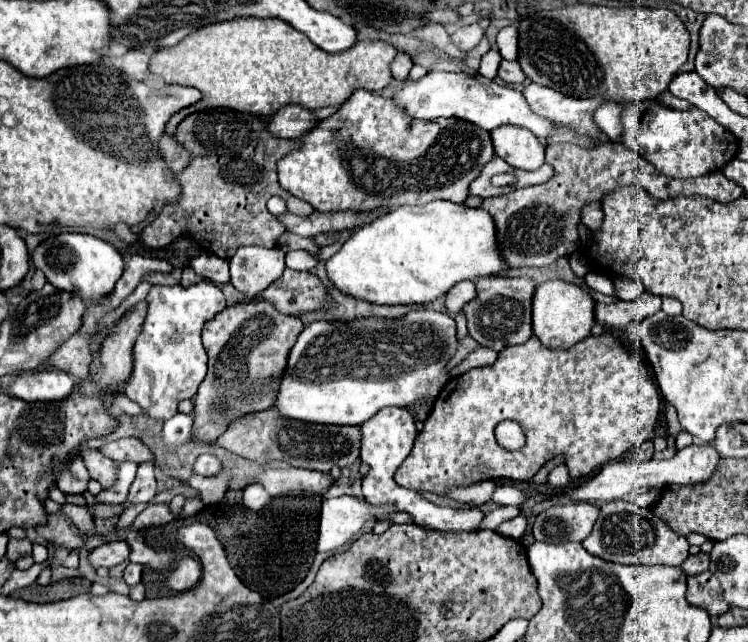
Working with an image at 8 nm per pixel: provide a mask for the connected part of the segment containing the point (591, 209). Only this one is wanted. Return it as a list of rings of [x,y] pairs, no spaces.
[[[594,202],[594,204],[584,206],[582,212],[580,212],[580,216],[582,216],[582,222],[584,222],[590,230],[596,230],[596,228],[602,224],[602,218],[604,218],[604,214],[602,214],[602,204]]]

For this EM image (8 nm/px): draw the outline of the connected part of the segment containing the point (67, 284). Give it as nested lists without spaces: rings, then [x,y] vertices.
[[[64,232],[40,242],[32,252],[32,262],[38,270],[46,274],[50,284],[60,290],[76,292],[84,302],[98,302],[108,296],[114,290],[114,284],[122,276],[124,268],[122,254],[112,244],[96,236],[76,232]]]

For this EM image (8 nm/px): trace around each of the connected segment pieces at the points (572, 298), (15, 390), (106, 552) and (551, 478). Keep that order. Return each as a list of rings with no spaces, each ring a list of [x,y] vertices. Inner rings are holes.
[[[548,280],[536,286],[532,298],[532,330],[546,348],[562,350],[574,346],[576,342],[590,336],[594,322],[594,300],[580,286],[568,284],[564,280]]]
[[[62,370],[22,374],[10,386],[10,392],[26,402],[60,402],[66,400],[72,390],[72,378]]]
[[[110,542],[110,544],[104,544],[100,548],[94,548],[90,554],[88,554],[88,562],[90,566],[94,568],[100,568],[100,566],[116,566],[120,562],[124,562],[130,554],[130,548],[126,542]]]
[[[564,464],[556,466],[547,477],[547,482],[554,488],[564,488],[570,484],[570,476]]]

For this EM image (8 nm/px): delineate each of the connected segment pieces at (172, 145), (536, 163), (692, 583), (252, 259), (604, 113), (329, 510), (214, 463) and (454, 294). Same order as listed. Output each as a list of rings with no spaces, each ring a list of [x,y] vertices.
[[[164,134],[164,136],[160,138],[160,154],[162,154],[162,160],[166,162],[166,166],[168,166],[170,170],[174,170],[172,164],[178,164],[178,172],[180,172],[180,170],[186,168],[188,162],[190,162],[188,152],[186,152],[172,136],[168,136],[168,134]]]
[[[500,126],[490,132],[494,152],[510,166],[520,170],[538,170],[544,164],[544,146],[538,138],[520,126]]]
[[[710,572],[688,576],[686,600],[694,606],[708,610],[710,616],[718,616],[730,608],[722,600],[722,586],[720,586],[718,578],[714,578],[714,574],[710,574]]]
[[[242,246],[230,260],[230,282],[236,290],[254,296],[284,272],[284,252],[280,248]]]
[[[602,102],[602,104],[604,106],[598,106],[598,110],[594,110],[594,124],[614,142],[620,142],[620,134],[622,134],[620,104],[616,102]]]
[[[338,496],[324,498],[320,512],[318,550],[338,550],[352,540],[368,522],[390,518],[398,512],[396,506],[370,506],[364,498]]]
[[[202,454],[194,464],[194,472],[202,474],[202,476],[214,476],[220,470],[222,470],[222,462],[220,462],[220,458],[216,458],[212,454]]]
[[[464,280],[460,284],[456,284],[454,288],[448,290],[446,294],[446,310],[450,314],[456,314],[462,310],[462,306],[466,306],[470,300],[476,298],[476,284],[472,280]]]

